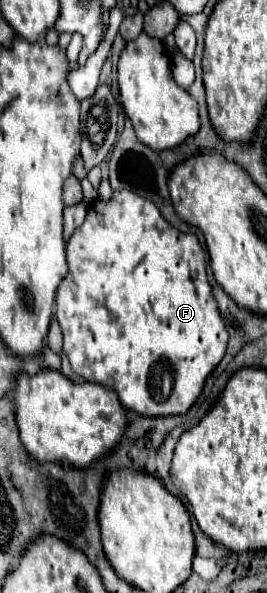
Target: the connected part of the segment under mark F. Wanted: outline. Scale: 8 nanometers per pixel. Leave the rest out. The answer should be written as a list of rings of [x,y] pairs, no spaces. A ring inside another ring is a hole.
[[[120,190],[114,192],[108,202],[94,200],[88,208],[84,224],[72,234],[72,238],[66,244],[66,258],[68,258],[68,274],[62,280],[58,294],[56,294],[56,318],[64,334],[64,352],[72,364],[72,370],[88,380],[102,384],[110,390],[114,390],[122,402],[124,408],[142,414],[142,416],[170,416],[170,414],[184,414],[190,410],[190,406],[196,402],[196,398],[202,392],[202,386],[208,378],[208,374],[216,368],[216,364],[224,358],[226,344],[228,344],[228,332],[220,318],[216,300],[212,296],[212,288],[206,278],[206,256],[204,250],[194,234],[182,234],[176,228],[172,228],[160,214],[160,210],[154,206],[154,202],[128,192]]]

